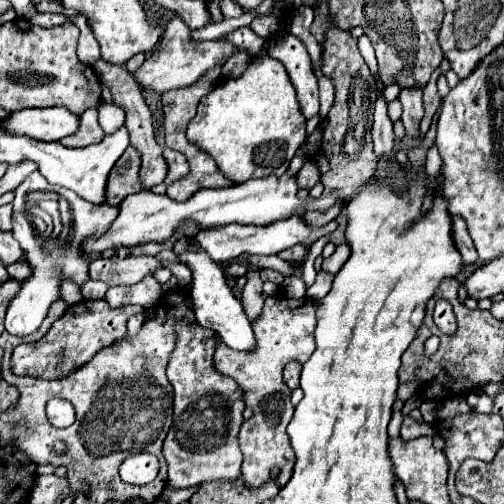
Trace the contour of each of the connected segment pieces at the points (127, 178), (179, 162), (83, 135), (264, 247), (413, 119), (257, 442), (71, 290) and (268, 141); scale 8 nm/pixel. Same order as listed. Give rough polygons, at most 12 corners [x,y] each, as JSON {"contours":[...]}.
{"contours":[[[129,145],[109,175],[109,205],[143,191],[141,155]],[[163,149],[169,173],[167,185],[189,173],[185,155]],[[97,109],[81,115],[75,135],[61,139],[65,147],[87,147],[105,137]],[[303,217],[213,227],[193,237],[213,261],[311,245],[337,229]],[[401,89],[403,125],[409,137],[423,139],[421,89]],[[267,297],[249,355],[217,345],[215,367],[255,411],[239,431],[243,479],[291,479],[289,361],[315,351],[315,301]],[[63,283],[63,299],[67,305],[83,299],[75,283]],[[265,55],[199,103],[187,137],[225,177],[283,175],[307,137]]]}

